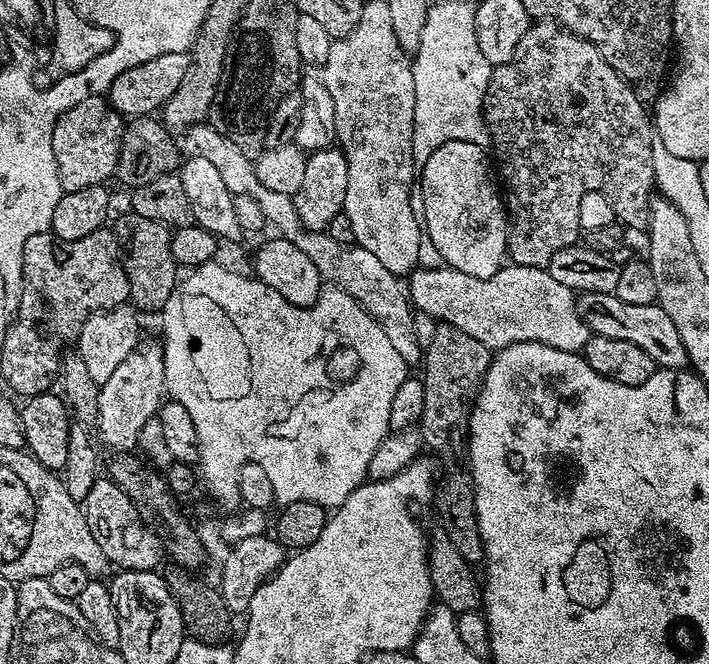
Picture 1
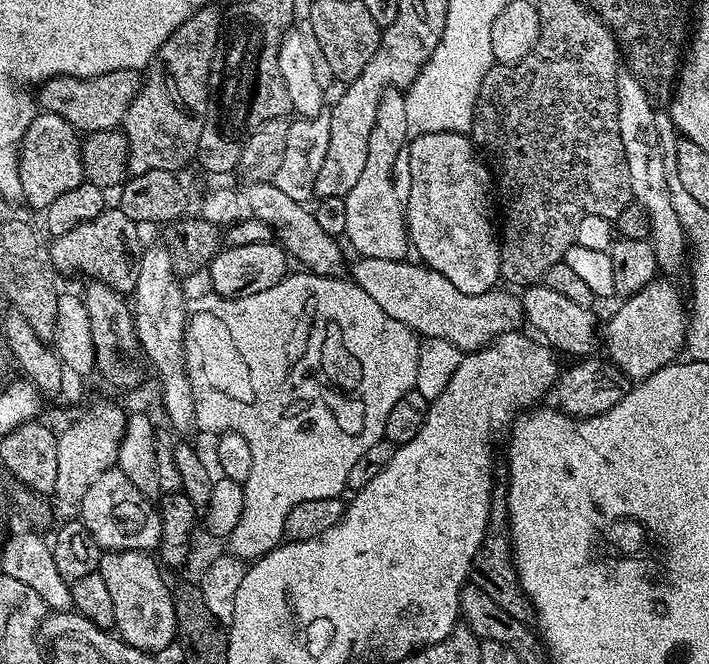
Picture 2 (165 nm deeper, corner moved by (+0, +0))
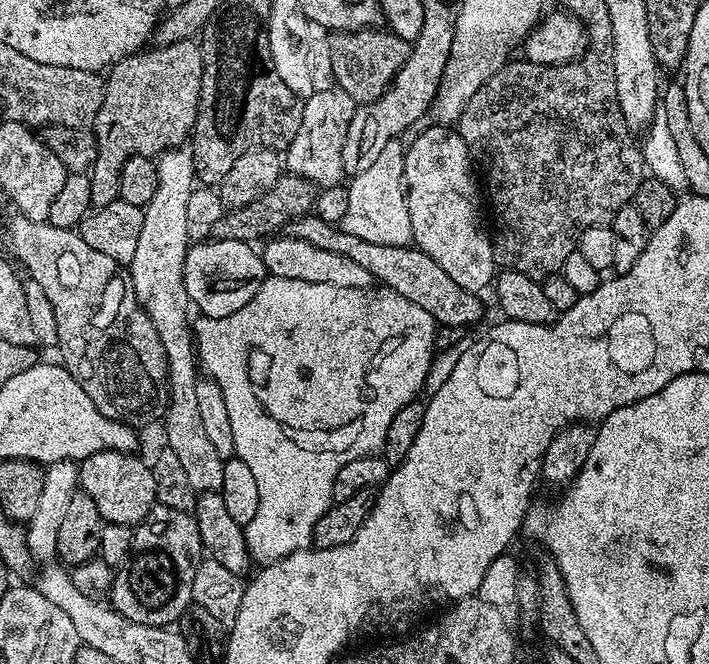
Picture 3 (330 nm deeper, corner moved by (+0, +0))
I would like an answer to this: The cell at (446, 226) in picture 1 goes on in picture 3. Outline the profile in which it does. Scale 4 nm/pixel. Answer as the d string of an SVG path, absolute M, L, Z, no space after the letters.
M425 127L414 142L407 145L404 190L408 197L415 247L430 254L430 258L434 258L434 262L438 262L438 266L458 282L458 286L477 294L483 293L483 288L493 283L498 265L485 217L484 220L480 217L482 192L474 175L474 161L455 127Z

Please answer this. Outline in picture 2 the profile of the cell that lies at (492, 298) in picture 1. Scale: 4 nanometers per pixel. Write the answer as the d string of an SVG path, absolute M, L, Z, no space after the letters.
M369 256L356 258L350 279L370 294L370 298L374 298L374 302L378 302L390 318L402 322L421 337L445 339L465 353L489 347L496 337L521 327L522 304L510 293L493 290L477 296L462 294L462 290L458 290L458 286L451 284L442 274L419 263L408 263Z

